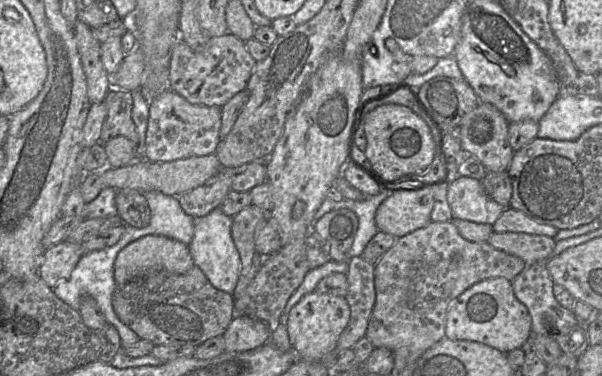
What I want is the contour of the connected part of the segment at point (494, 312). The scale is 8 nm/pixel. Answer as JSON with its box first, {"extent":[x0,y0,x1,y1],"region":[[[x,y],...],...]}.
{"extent":[446,278,532,353],"region":[[[503,278],[482,280],[453,299],[446,316],[446,338],[476,341],[507,353],[521,349],[532,335],[532,318],[527,307],[515,296],[512,282]]]}

